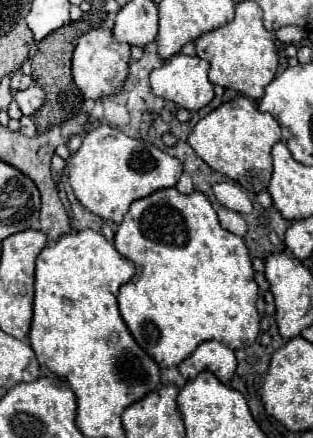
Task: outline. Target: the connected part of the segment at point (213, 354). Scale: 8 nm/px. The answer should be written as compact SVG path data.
M203 341L177 369L185 379L193 379L201 369L213 369L219 381L229 381L235 373L235 353L219 341Z

